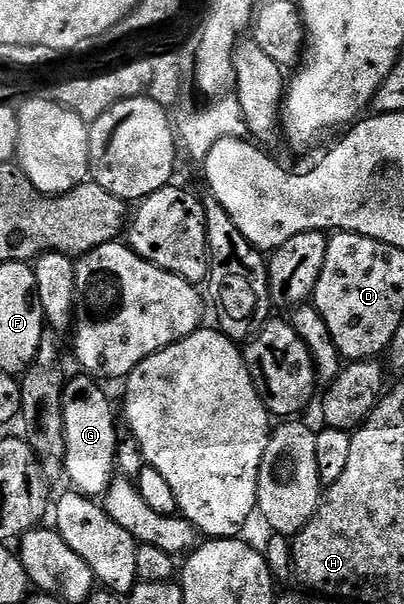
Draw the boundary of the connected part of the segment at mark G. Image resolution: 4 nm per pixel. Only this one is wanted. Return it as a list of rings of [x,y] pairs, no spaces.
[[[81,375],[65,384],[63,391],[64,475],[75,490],[89,497],[103,496],[115,473],[116,449],[120,435],[116,433],[114,413],[107,395],[93,378]]]

